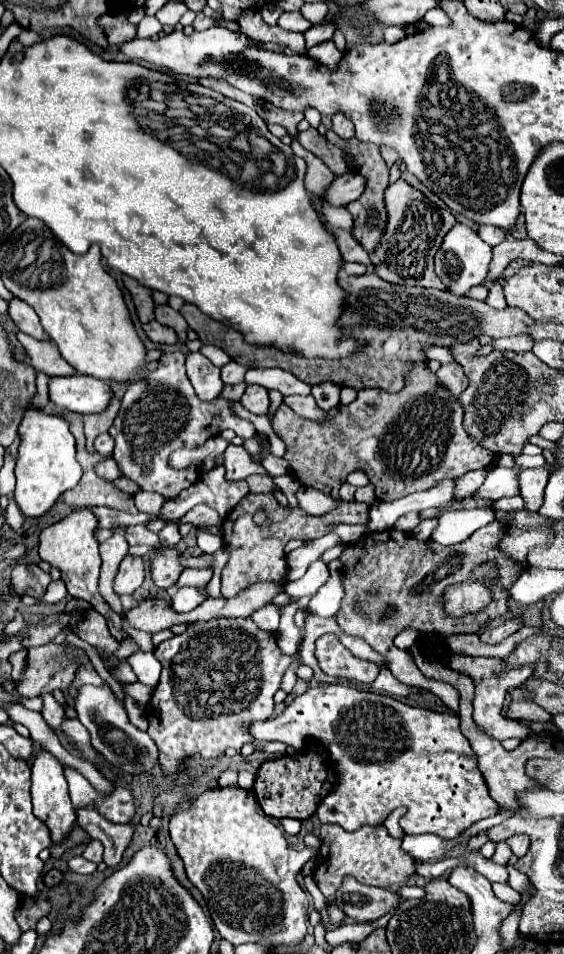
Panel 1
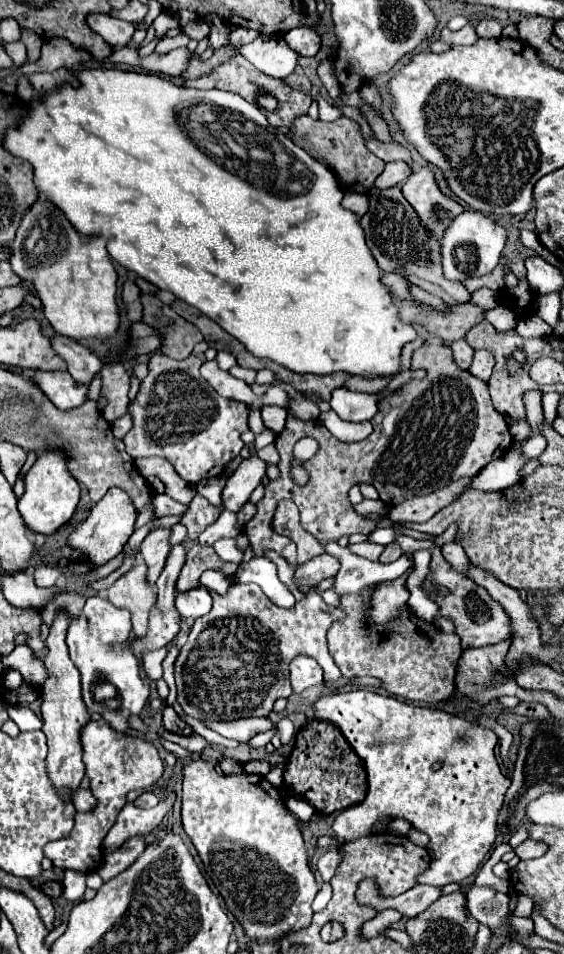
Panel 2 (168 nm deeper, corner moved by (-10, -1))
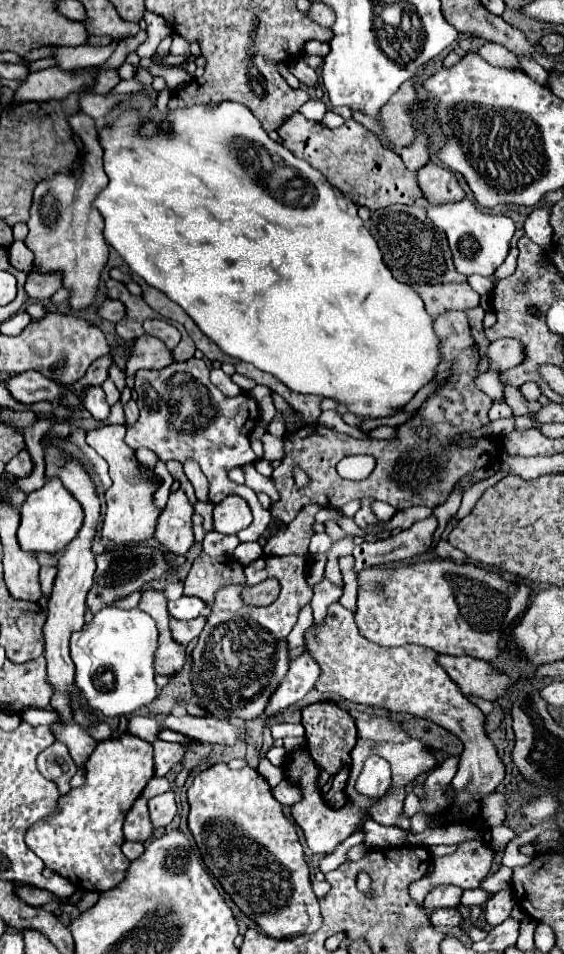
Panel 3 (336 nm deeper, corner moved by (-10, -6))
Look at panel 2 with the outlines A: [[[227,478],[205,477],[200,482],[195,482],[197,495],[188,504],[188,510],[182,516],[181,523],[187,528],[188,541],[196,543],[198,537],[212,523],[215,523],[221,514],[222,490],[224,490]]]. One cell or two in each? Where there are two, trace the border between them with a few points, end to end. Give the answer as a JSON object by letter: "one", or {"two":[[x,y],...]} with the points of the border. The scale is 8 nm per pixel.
{"A":{"two":[[197,494],[202,495],[220,510]]}}

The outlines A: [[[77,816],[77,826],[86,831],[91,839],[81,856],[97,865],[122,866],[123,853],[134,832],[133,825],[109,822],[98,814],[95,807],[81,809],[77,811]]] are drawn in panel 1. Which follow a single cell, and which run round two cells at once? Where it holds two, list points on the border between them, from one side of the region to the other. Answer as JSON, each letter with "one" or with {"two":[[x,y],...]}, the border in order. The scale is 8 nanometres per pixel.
{"A":{"two":[[91,839],[101,843],[103,847],[103,862]]}}

